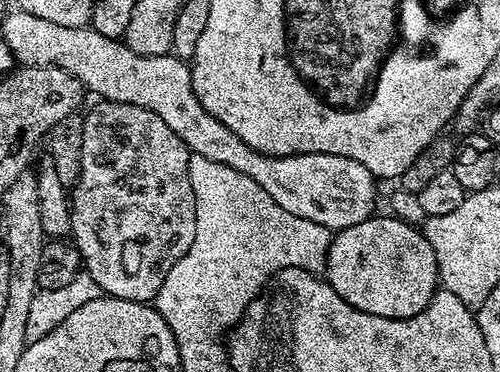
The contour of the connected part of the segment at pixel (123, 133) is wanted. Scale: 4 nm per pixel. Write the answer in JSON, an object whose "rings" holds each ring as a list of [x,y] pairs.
{"rings":[[[105,100],[95,101],[95,106],[90,111],[85,111],[82,123],[84,124],[84,148],[82,149],[82,167],[78,183],[72,188],[72,197],[70,200],[70,215],[72,224],[70,225],[70,234],[74,247],[80,252],[82,265],[85,273],[96,280],[99,291],[103,295],[120,300],[132,300],[133,302],[153,303],[154,298],[160,292],[160,284],[164,284],[164,276],[168,276],[168,271],[172,269],[172,264],[192,248],[192,240],[196,240],[196,196],[192,196],[192,180],[188,180],[188,164],[190,163],[190,150],[156,116],[156,112],[148,112],[148,108],[140,108],[136,104],[120,104],[119,102],[108,102]]]}

